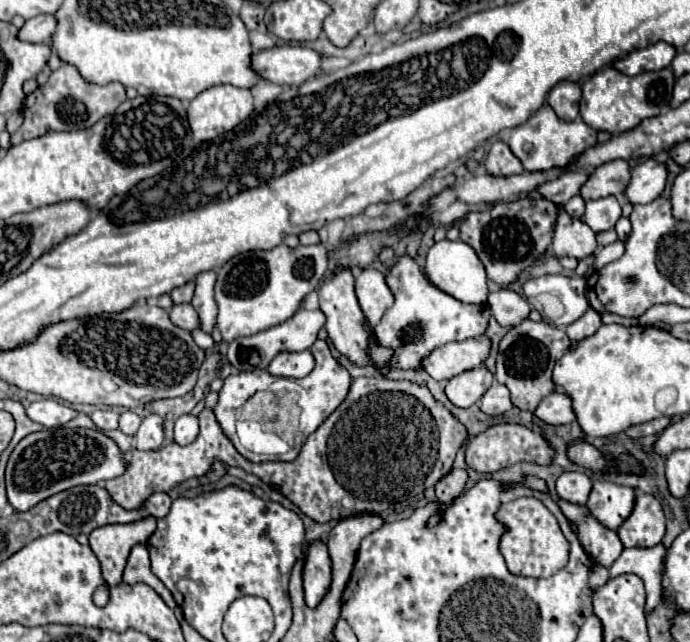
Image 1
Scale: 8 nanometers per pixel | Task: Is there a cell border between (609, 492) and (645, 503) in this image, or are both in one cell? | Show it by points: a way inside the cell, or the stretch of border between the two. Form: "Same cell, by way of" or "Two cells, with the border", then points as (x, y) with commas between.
Two cells, with the border (616, 531), (633, 511), (636, 491)

